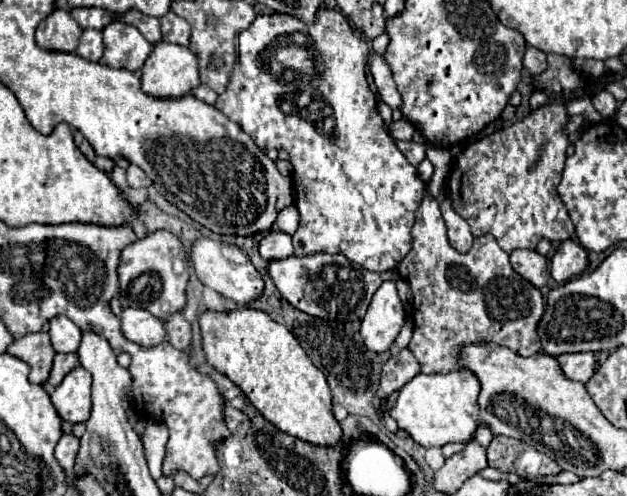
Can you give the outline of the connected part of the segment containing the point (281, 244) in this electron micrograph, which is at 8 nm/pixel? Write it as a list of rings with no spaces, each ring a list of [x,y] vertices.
[[[267,232],[259,244],[259,254],[265,262],[283,260],[287,256],[293,256],[291,236],[283,234],[283,232]]]

